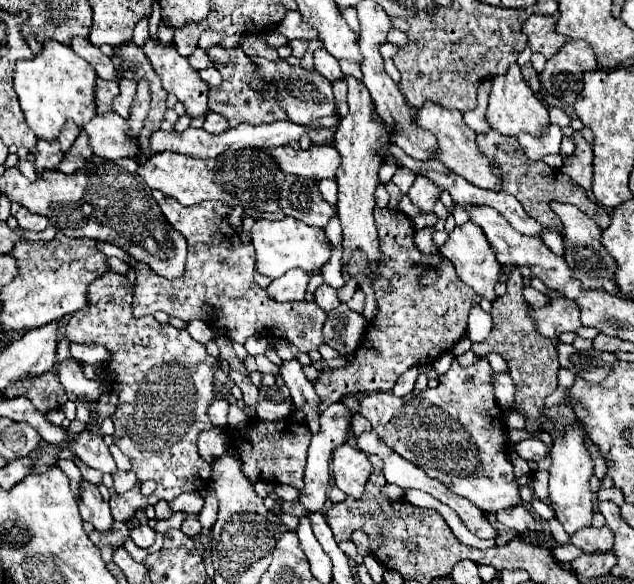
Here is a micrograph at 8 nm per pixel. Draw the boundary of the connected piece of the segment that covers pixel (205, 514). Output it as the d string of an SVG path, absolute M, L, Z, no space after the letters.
M211 492L211 496L205 498L205 506L201 510L201 524L203 528L211 528L217 520L217 496L215 492Z

